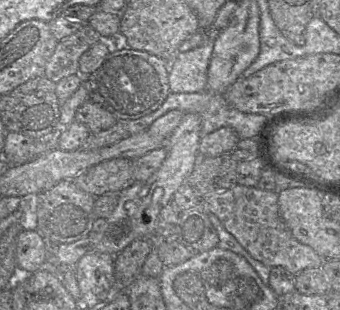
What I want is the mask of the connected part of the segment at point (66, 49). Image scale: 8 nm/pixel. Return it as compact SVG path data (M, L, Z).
M88 23L73 34L58 41L55 51L45 66L44 76L58 82L70 75L78 74L79 59L101 36Z

